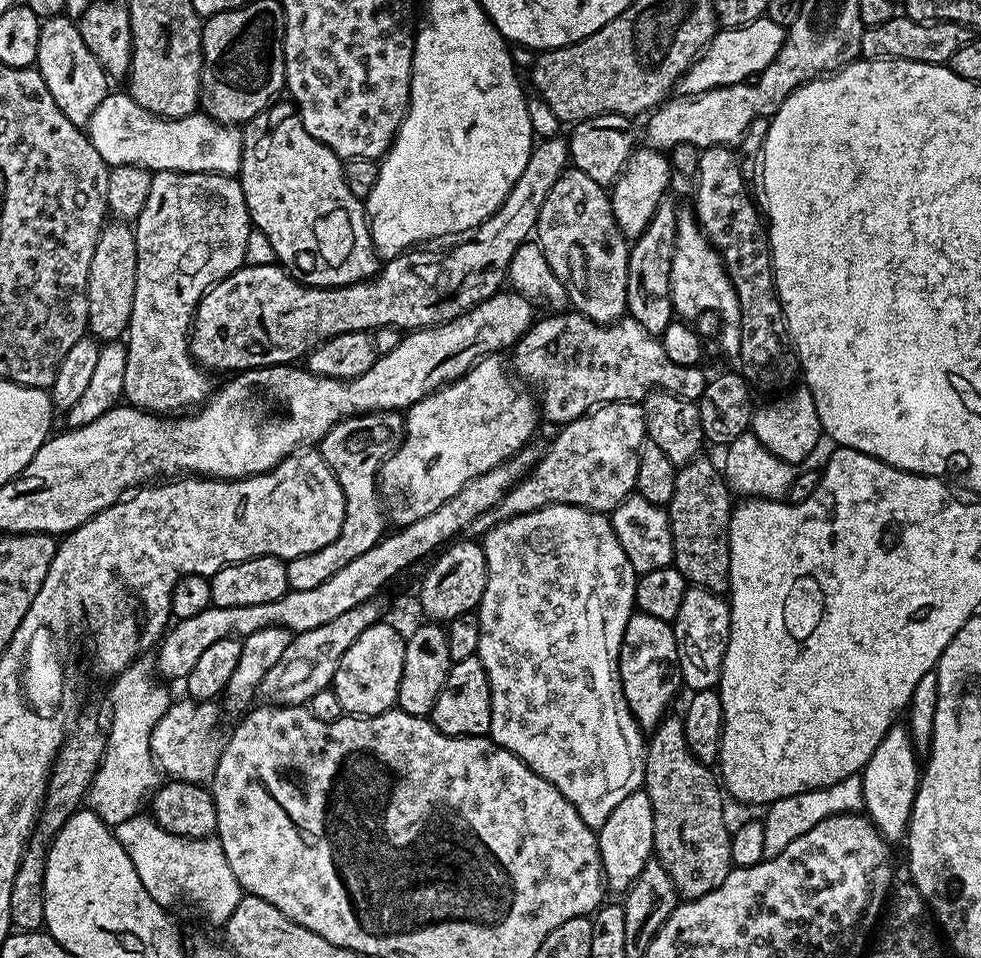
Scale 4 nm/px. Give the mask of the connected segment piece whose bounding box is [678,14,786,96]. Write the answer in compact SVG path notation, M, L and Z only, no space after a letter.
M767 14L759 16L754 22L737 28L721 27L707 48L696 57L696 61L684 73L678 85L679 95L697 96L706 90L714 90L731 84L742 84L760 75L782 50L786 30L772 22Z

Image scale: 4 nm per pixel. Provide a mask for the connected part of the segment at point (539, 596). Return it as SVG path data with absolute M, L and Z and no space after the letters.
M548 504L545 508L535 508L533 512L527 512L521 516L509 516L506 520L499 520L495 526L483 533L482 543L484 553L486 554L486 590L480 599L480 607L478 615L480 618L480 633L478 634L478 650L477 658L482 662L482 666L486 670L486 678L490 682L490 730L488 736L498 745L499 748L510 750L522 762L526 762L526 766L530 770L534 770L534 774L538 774L542 778L546 778L546 782L550 782L550 786L554 786L562 794L562 798L566 798L566 802L570 802L578 810L578 814L582 818L582 822L586 826L590 826L594 830L599 830L603 823L606 822L607 816L622 798L626 798L632 791L638 791L642 788L644 782L644 750L646 747L646 736L642 731L639 722L634 718L634 714L630 710L630 706L626 702L626 694L622 690L622 682L620 681L620 647L622 646L622 638L626 630L626 622L634 614L634 597L636 595L637 573L632 571L630 566L630 558L626 558L626 550L622 550L618 538L612 529L612 521L605 513L593 512L590 508L579 508L573 504Z

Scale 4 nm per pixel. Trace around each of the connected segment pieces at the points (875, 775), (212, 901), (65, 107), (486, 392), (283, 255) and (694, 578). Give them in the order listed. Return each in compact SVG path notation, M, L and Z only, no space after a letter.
M900 724L893 725L875 750L861 775L865 811L869 819L890 844L905 839L909 818L912 813L913 798L919 784L920 763L918 752L909 731Z
M144 814L127 818L116 825L114 831L122 850L130 854L130 862L134 862L134 870L138 870L138 878L142 878L142 886L146 886L146 894L150 894L154 902L169 910L175 909L175 904L189 904L210 923L217 926L227 924L230 914L234 914L238 906L242 889L238 878L234 878L234 870L230 870L230 862L226 862L219 840L195 840L170 834L155 819Z
M67 14L41 23L35 67L40 69L46 90L50 90L50 98L58 102L58 110L62 110L62 114L66 114L66 118L78 126L87 125L102 98L110 91L109 75L87 49L76 21Z
M493 354L484 357L475 364L466 375L460 377L459 380L452 381L451 384L445 384L437 392L432 392L426 398L422 398L413 404L411 408L407 409L404 416L404 443L401 444L397 452L393 452L391 456L385 460L384 465L380 467L380 474L378 477L378 487L380 490L380 503L384 505L384 511L389 521L393 520L393 525L403 526L410 522L418 522L418 518L426 518L426 514L434 514L434 510L438 510L438 506L442 506L442 502L446 502L450 498L453 498L468 482L474 478L478 478L482 474L486 474L487 471L493 470L500 463L507 462L517 451L523 446L529 443L533 439L532 436L536 432L536 416L538 420L538 400L531 396L522 385L521 381L508 373L506 365L500 361L499 355Z
M291 115L280 121L257 119L251 125L252 133L249 131L244 137L238 179L246 198L248 219L255 231L270 238L277 261L295 279L313 288L341 288L347 284L359 284L361 280L371 280L379 273L382 260L372 244L365 201L350 194L340 157L304 129L299 115Z
M697 458L683 465L674 478L674 498L666 505L670 534L674 542L672 564L684 575L689 585L709 588L711 592L724 594L729 591L730 578L730 518L734 507L734 496L724 473L712 460Z

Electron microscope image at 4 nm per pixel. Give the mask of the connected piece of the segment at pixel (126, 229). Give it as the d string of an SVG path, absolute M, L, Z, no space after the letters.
M108 222L98 238L98 246L94 246L94 258L90 258L88 271L88 332L93 340L116 342L128 331L130 310L134 310L134 282L138 274L138 250L136 249L136 233L127 223Z

